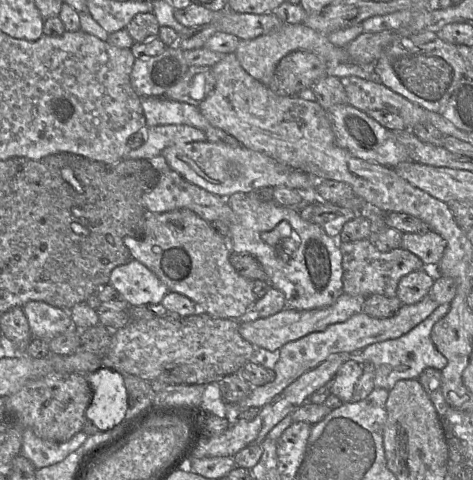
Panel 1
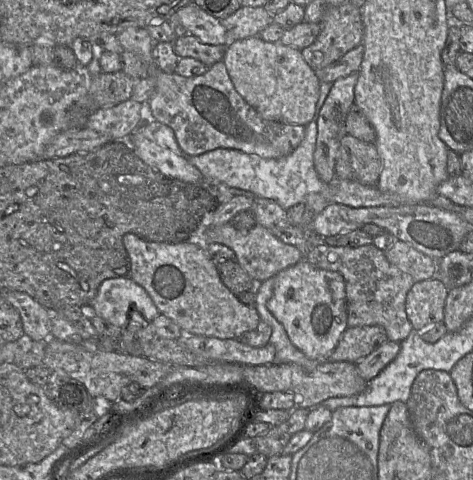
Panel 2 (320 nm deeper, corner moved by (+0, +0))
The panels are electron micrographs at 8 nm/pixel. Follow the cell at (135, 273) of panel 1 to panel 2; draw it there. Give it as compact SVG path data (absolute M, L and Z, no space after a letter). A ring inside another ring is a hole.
M129 276L117 277L104 280L93 300L85 307L87 316L98 315L121 329L128 326L131 322L135 325L140 324L141 328L152 322L160 313L148 293L143 287L138 285Z

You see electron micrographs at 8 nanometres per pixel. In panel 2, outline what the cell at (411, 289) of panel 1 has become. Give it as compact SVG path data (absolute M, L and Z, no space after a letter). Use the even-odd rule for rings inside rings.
M435 277L413 284L406 296L405 310L414 330L444 322L447 293L447 287Z

